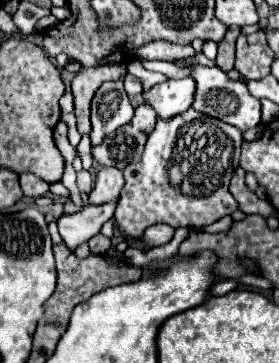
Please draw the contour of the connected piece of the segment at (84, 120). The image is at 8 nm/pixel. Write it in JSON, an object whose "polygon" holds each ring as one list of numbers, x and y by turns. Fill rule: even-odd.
{"polygon":[[124,66,90,68,90,70,80,70,76,74,76,78,72,80,72,94,74,94,76,126,82,136,90,134,90,100,94,96,94,90,98,90,102,82,120,80,124,74,126,74]]}

